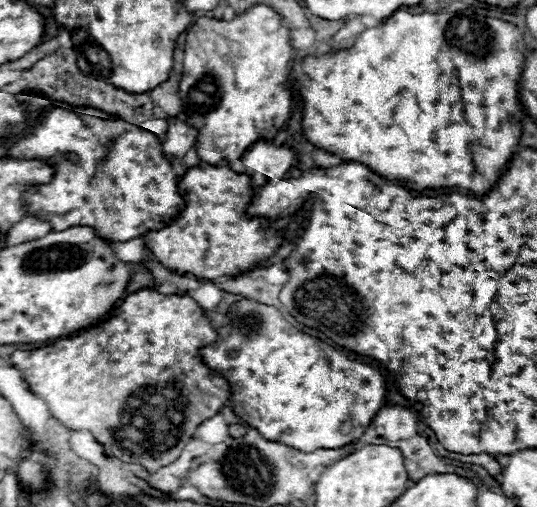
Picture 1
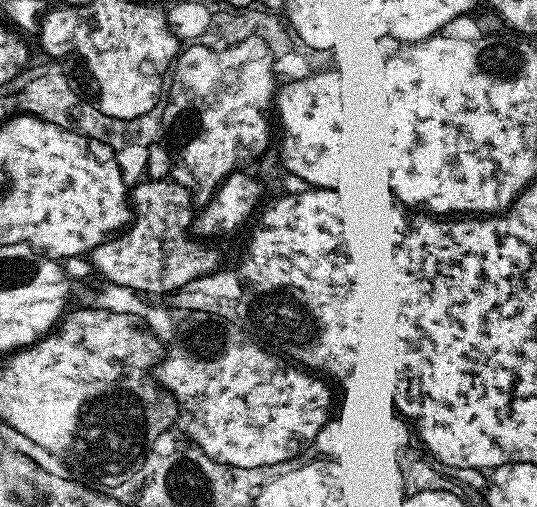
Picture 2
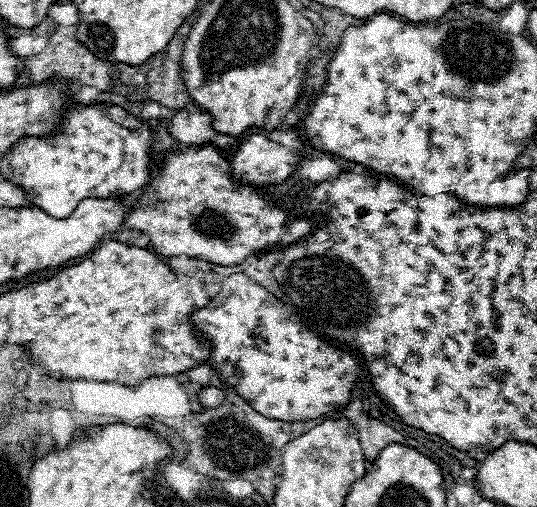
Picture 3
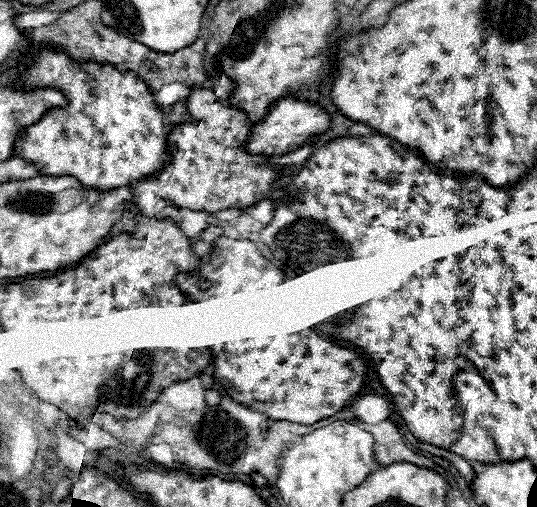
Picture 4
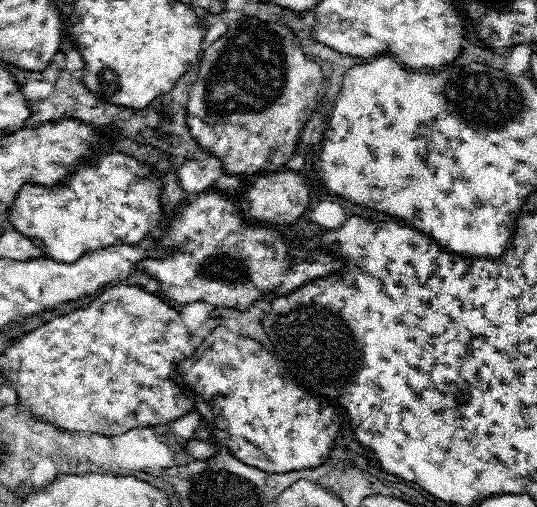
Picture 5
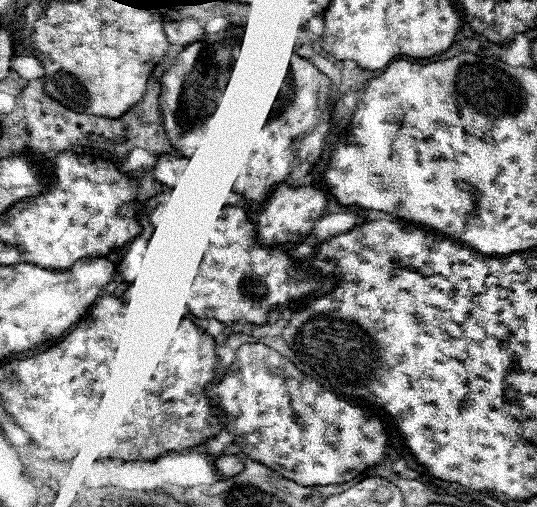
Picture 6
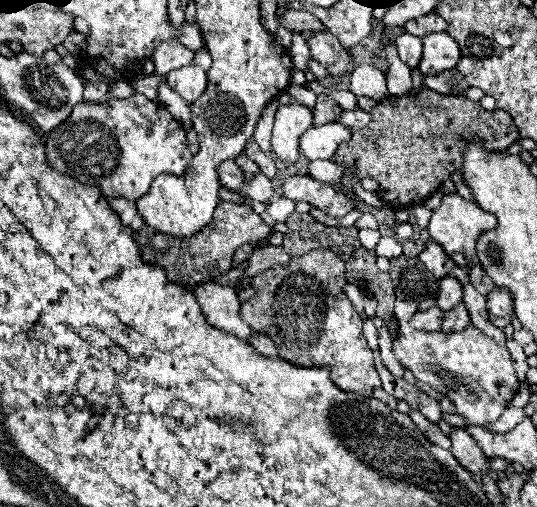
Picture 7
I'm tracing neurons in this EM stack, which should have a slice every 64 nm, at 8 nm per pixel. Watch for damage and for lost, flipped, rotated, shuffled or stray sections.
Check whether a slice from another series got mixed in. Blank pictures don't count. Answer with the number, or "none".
7

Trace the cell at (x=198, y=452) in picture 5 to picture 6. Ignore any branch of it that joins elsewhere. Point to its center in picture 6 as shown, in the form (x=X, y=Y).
(x=228, y=466)

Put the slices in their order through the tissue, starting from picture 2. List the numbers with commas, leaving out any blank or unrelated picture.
2, 1, 4, 6, 3, 5

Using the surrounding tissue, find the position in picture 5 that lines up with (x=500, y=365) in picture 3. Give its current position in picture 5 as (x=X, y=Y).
(x=480, y=414)

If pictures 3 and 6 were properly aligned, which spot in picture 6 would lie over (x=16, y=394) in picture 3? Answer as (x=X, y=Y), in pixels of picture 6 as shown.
(x=21, y=469)

